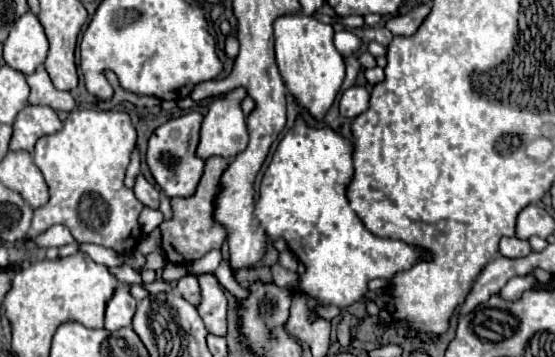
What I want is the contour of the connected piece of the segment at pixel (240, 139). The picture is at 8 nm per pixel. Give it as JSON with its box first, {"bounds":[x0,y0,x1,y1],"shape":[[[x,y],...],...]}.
{"bounds":[197,89,247,159],"shape":[[[245,89],[229,91],[225,99],[213,101],[207,107],[201,133],[199,133],[199,145],[197,145],[197,157],[209,159],[209,157],[223,157],[233,159],[247,147],[247,127],[245,127],[245,115],[239,107],[239,101],[243,99]]]}

